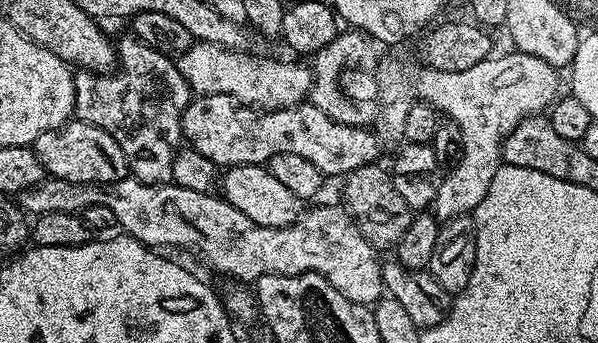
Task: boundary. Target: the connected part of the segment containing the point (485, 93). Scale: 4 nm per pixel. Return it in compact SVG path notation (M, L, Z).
M509 51L506 55L492 55L456 73L442 73L431 69L424 69L420 76L415 76L414 90L423 102L435 107L441 116L455 121L462 132L460 158L451 166L452 172L445 174L440 181L440 187L432 202L431 210L437 220L447 221L459 216L471 214L482 203L482 199L489 192L490 182L494 179L497 169L502 166L502 146L505 136L516 128L522 120L532 114L545 112L559 96L557 68L542 61L541 58L517 51Z

